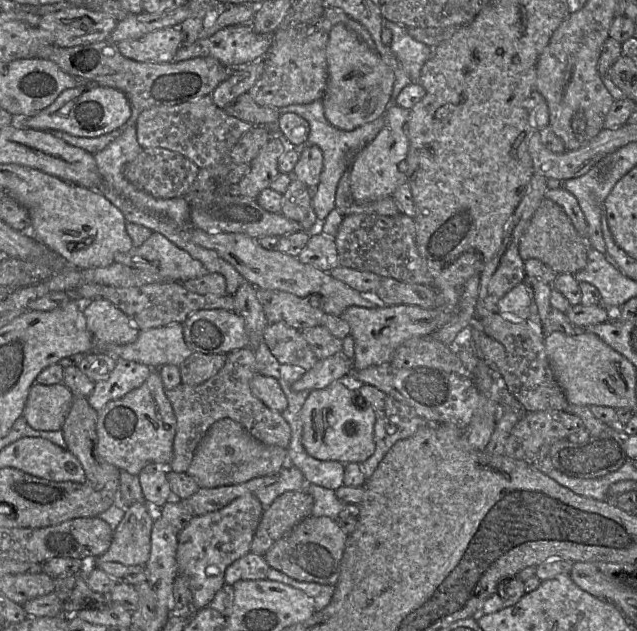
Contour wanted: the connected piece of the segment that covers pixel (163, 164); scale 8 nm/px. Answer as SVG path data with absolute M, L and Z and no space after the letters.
M160 147L143 148L138 156L123 168L124 177L137 189L159 199L185 196L195 182L200 168L182 154Z

